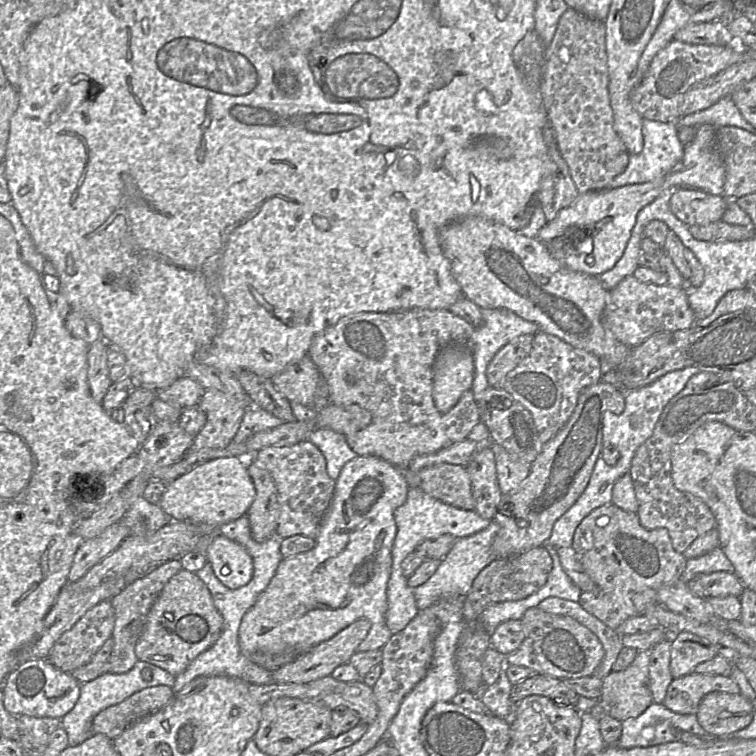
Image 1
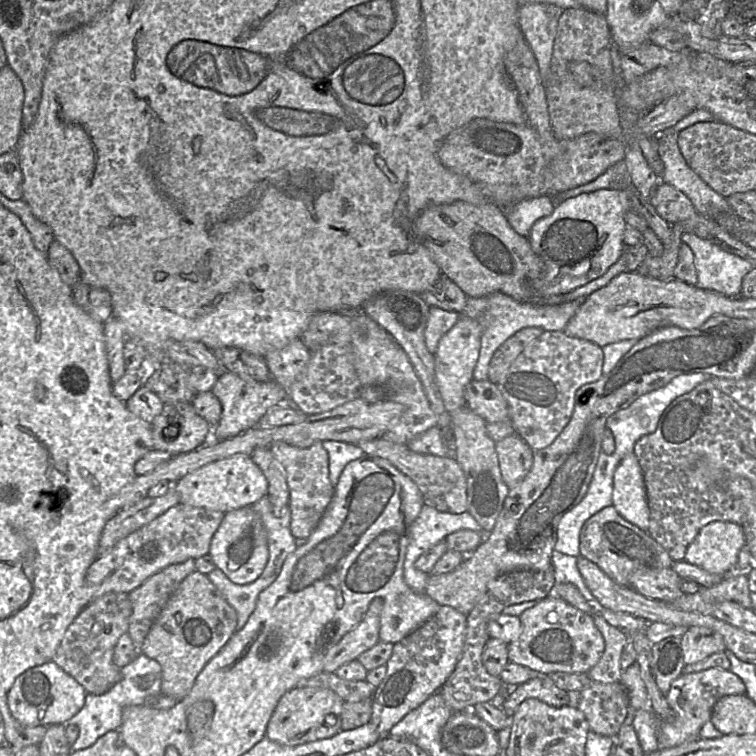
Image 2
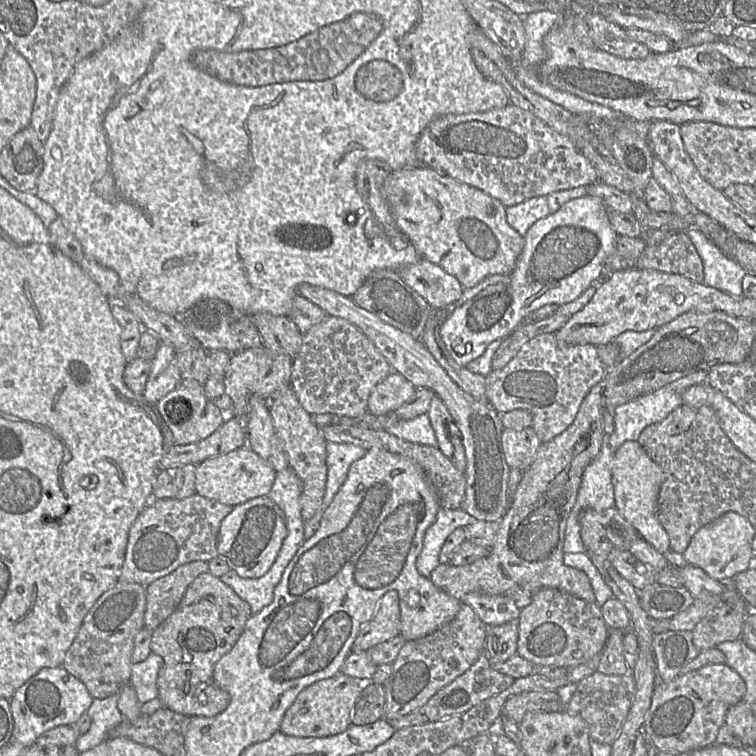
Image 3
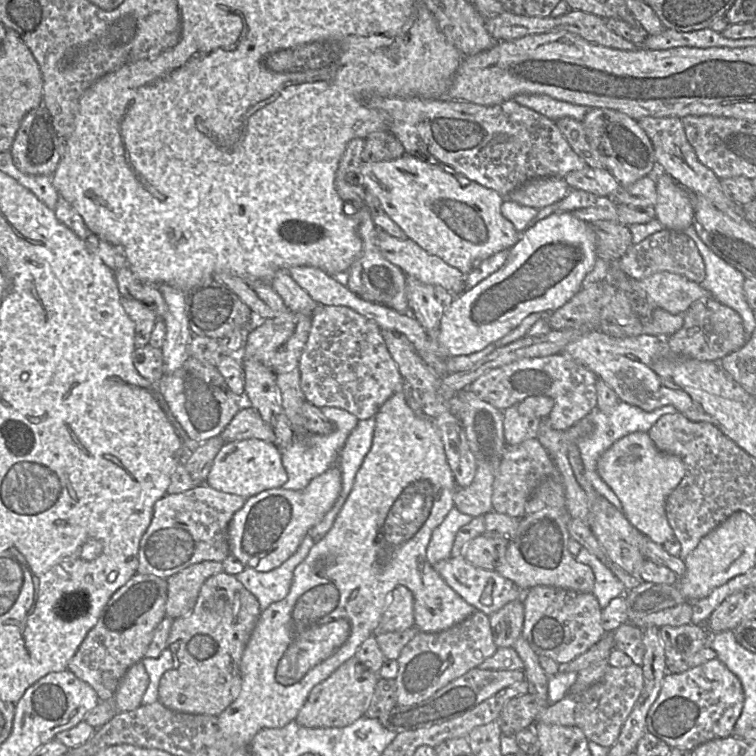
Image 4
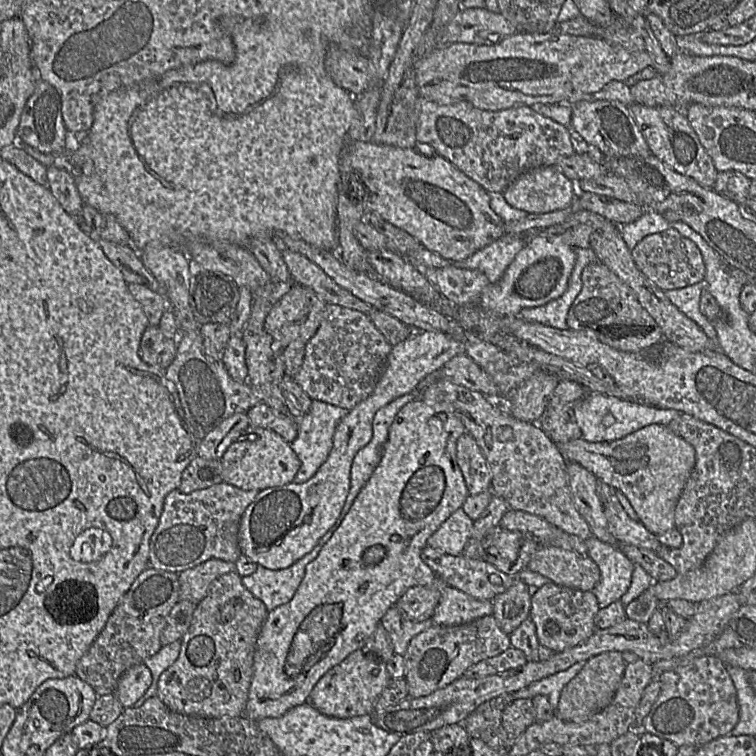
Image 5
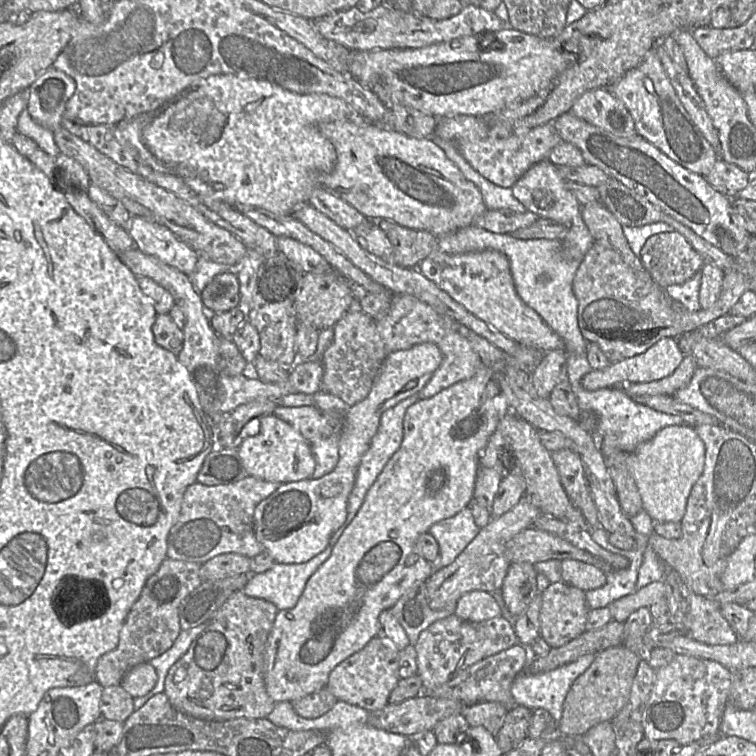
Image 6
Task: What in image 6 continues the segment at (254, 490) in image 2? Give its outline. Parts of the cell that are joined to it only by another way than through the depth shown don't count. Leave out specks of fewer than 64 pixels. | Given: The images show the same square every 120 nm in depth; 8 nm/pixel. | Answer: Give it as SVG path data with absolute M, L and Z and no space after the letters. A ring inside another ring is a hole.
M271 413L259 418L257 427L247 433L237 446L237 452L248 476L281 484L311 478L315 459L310 442L290 424Z

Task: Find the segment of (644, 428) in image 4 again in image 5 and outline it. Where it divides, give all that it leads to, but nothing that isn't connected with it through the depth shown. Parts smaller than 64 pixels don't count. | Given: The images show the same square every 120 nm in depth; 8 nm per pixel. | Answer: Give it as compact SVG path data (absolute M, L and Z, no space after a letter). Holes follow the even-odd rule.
M588 393L573 403L576 422L581 429L582 438L588 442L608 442L621 439L648 425L667 426L681 414L673 409L658 409L653 406L623 400L602 393Z

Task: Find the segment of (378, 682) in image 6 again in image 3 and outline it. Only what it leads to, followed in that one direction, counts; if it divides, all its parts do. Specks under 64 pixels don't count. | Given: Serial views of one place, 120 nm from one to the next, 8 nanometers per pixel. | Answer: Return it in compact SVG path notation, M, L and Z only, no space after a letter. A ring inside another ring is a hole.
M343 673L311 684L297 695L287 709L279 731L294 737L328 737L343 733L352 725L352 712L363 685Z

